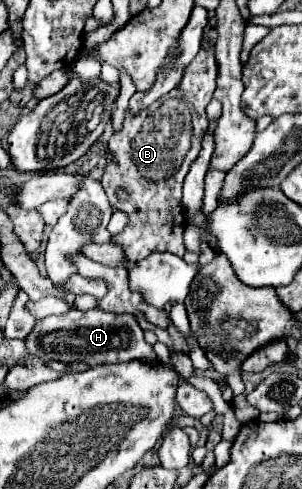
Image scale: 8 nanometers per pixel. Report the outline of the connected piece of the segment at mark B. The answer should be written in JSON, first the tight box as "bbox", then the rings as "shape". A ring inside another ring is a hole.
{"bbox":[101,29,219,261],"shape":[[[215,29],[203,35],[211,41],[211,47],[201,47],[197,57],[187,65],[181,85],[161,101],[155,101],[139,117],[125,117],[123,129],[109,139],[109,151],[115,155],[117,163],[107,163],[109,167],[101,183],[111,205],[129,215],[129,225],[123,233],[115,235],[113,243],[119,243],[131,261],[149,257],[153,251],[169,251],[179,257],[185,253],[183,231],[173,229],[183,223],[181,187],[189,165],[201,151],[201,141],[207,131],[205,107],[213,97],[219,73],[215,61]],[[117,189],[125,189],[129,197],[121,201]]]}

